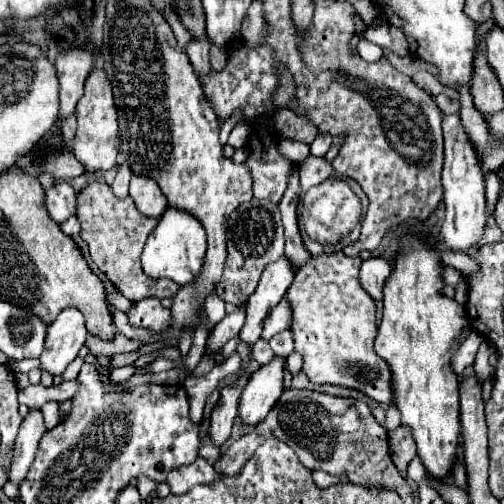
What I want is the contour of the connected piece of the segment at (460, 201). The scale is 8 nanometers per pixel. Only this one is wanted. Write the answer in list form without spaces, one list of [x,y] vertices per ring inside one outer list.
[[[442,113],[442,131],[444,131],[444,171],[442,171],[442,183],[444,183],[444,205],[446,205],[446,217],[442,223],[442,241],[452,251],[468,253],[474,249],[482,237],[484,225],[486,225],[486,197],[484,197],[484,173],[482,165],[478,163],[478,153],[466,135],[460,115],[444,115]]]

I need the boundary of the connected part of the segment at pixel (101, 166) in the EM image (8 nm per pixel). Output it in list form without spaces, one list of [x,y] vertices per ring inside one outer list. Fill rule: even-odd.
[[[94,67],[90,71],[86,85],[84,85],[84,95],[80,97],[80,101],[76,105],[76,117],[78,117],[78,129],[76,129],[76,137],[74,137],[76,159],[86,165],[88,173],[112,169],[116,165],[118,145],[120,145],[118,111],[114,105],[114,95],[112,95],[108,75],[102,67]]]

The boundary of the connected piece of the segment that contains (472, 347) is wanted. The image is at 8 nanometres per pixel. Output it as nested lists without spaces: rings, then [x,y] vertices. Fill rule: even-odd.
[[[470,335],[464,343],[460,343],[460,347],[456,349],[454,353],[454,359],[452,359],[452,371],[456,373],[464,373],[466,367],[470,367],[474,363],[474,357],[476,357],[476,351],[478,351],[478,345],[482,343],[480,335]]]

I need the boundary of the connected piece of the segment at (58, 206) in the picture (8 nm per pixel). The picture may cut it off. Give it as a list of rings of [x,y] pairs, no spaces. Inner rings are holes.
[[[56,181],[46,189],[46,209],[56,223],[62,223],[76,213],[76,191],[68,181]]]

